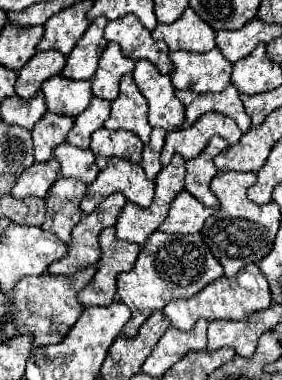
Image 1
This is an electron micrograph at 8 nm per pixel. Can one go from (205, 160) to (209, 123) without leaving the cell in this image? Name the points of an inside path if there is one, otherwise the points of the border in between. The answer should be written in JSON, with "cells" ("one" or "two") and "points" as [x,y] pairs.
{"cells":"two","points":[[185,161],[196,159],[196,156],[199,156],[200,152],[208,145],[212,136],[221,136],[229,145]]}

